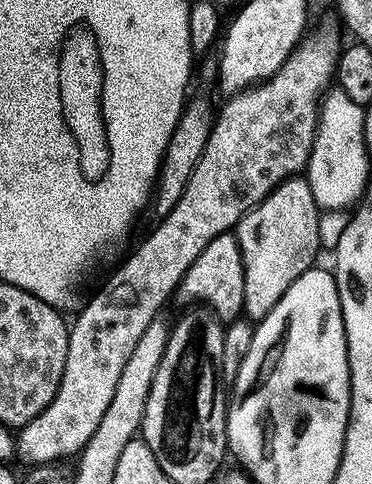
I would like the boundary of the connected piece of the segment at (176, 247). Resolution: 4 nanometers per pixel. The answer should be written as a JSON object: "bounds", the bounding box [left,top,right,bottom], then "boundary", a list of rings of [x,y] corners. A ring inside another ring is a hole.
{"bounds":[16,32,342,465],"boundary":[[[324,32],[321,36],[311,36],[303,42],[296,45],[296,49],[289,54],[286,62],[272,75],[270,80],[265,80],[263,84],[253,84],[250,88],[245,88],[243,92],[235,93],[228,101],[224,109],[221,107],[216,114],[216,121],[212,124],[212,133],[206,142],[206,146],[202,150],[202,158],[198,158],[198,166],[194,166],[194,174],[190,174],[190,182],[186,182],[186,190],[182,190],[182,198],[178,198],[178,202],[174,206],[174,210],[170,210],[170,214],[166,214],[157,224],[156,229],[129,254],[128,260],[124,260],[116,268],[116,273],[101,286],[100,292],[96,292],[88,300],[88,305],[81,310],[76,316],[76,321],[71,321],[69,334],[69,356],[66,358],[65,374],[62,377],[60,385],[57,388],[57,396],[52,402],[42,410],[37,417],[19,429],[18,439],[16,441],[16,451],[19,459],[29,460],[29,465],[37,464],[55,464],[57,462],[67,461],[69,458],[79,457],[83,449],[90,442],[94,432],[97,430],[102,416],[106,413],[106,408],[110,406],[114,392],[118,387],[118,378],[122,375],[123,367],[130,359],[130,354],[138,344],[138,340],[142,337],[143,331],[150,325],[152,319],[159,317],[162,310],[160,307],[167,302],[171,296],[180,287],[180,280],[186,274],[186,270],[190,270],[190,266],[194,262],[194,258],[198,258],[198,254],[202,254],[202,250],[206,250],[206,246],[210,246],[210,242],[214,238],[218,238],[224,232],[232,232],[240,219],[249,212],[251,208],[256,207],[264,201],[265,196],[269,196],[283,180],[295,177],[297,174],[303,173],[311,156],[311,150],[314,146],[317,124],[320,120],[322,97],[333,87],[334,77],[336,75],[336,62],[340,57],[342,44],[339,44],[330,33]]]}

